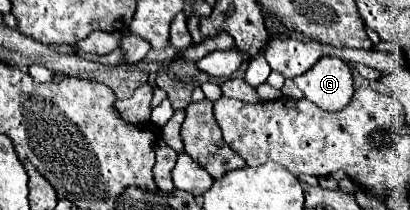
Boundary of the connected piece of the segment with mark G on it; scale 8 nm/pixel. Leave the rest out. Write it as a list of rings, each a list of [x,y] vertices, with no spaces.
[[[323,56],[313,68],[309,68],[305,74],[297,76],[295,78],[295,84],[297,88],[305,94],[305,100],[313,102],[315,106],[319,106],[321,110],[327,110],[327,112],[335,112],[335,110],[343,110],[347,106],[347,102],[351,100],[353,96],[353,78],[351,78],[351,68],[335,58],[335,56]]]

